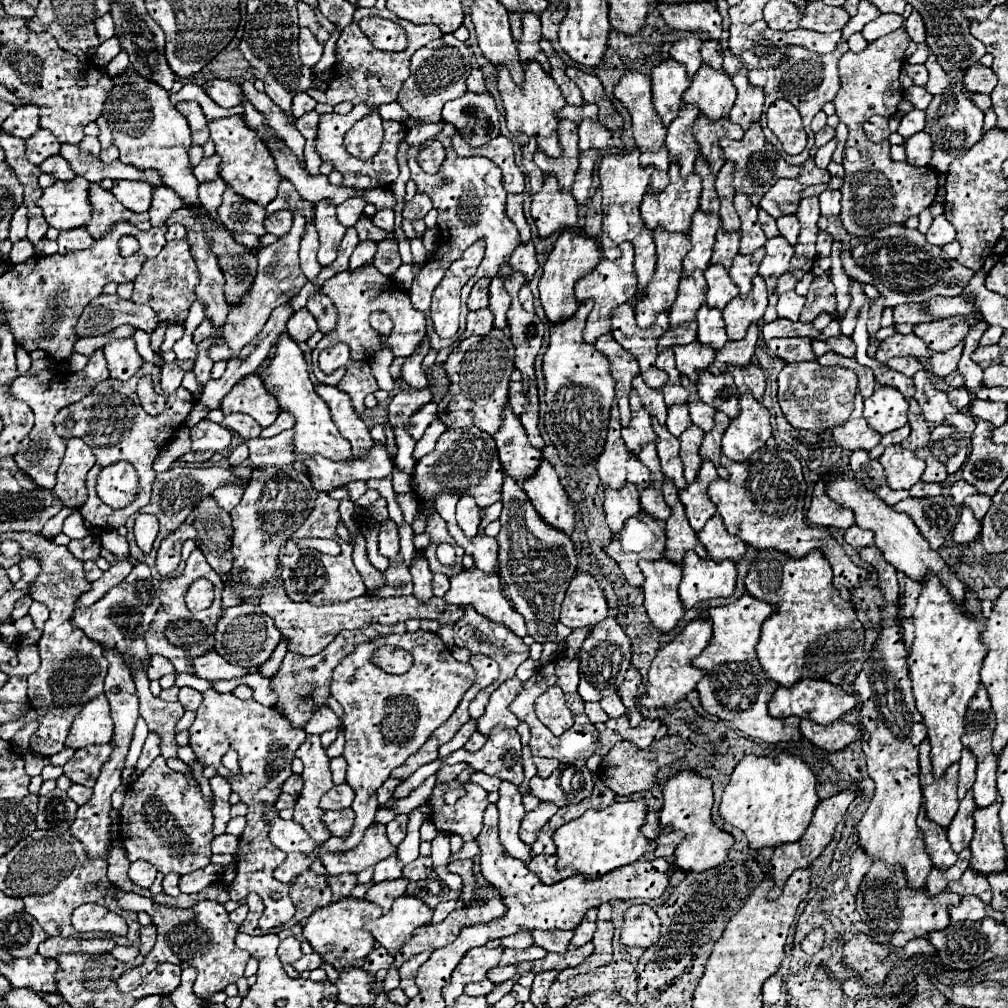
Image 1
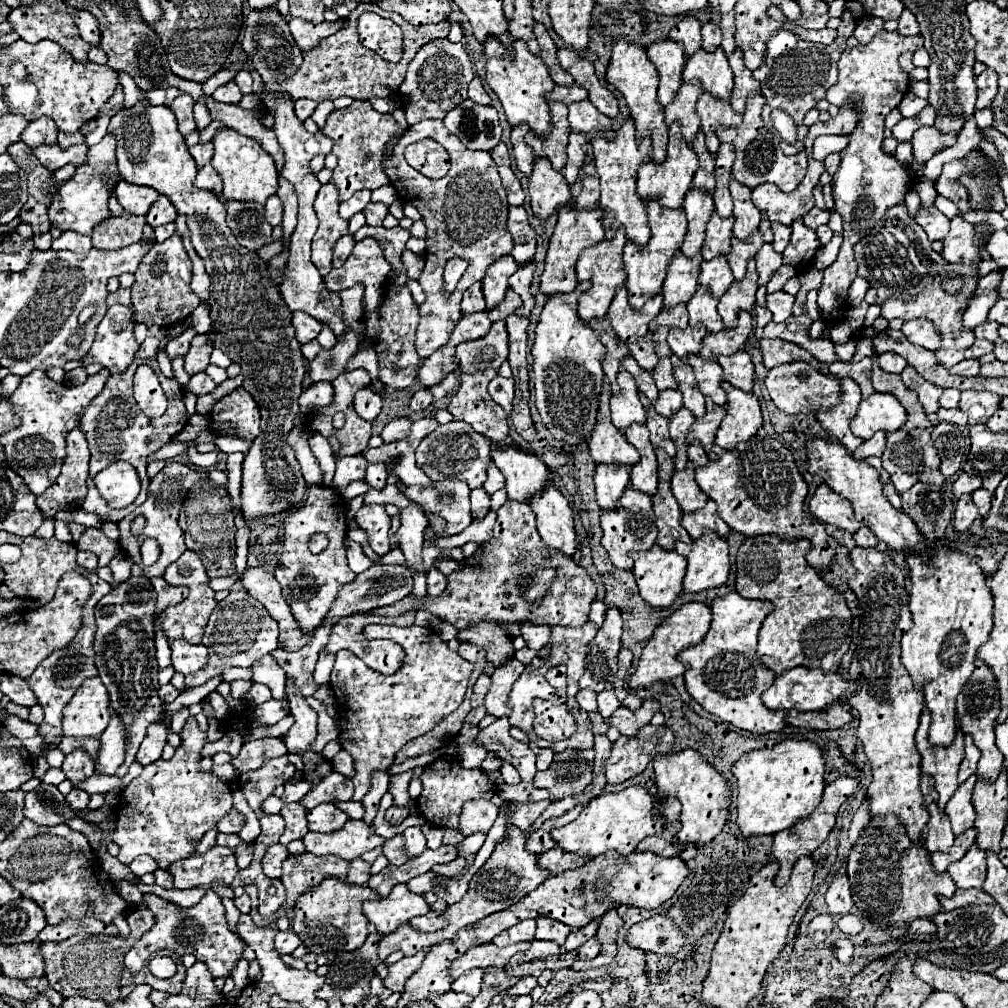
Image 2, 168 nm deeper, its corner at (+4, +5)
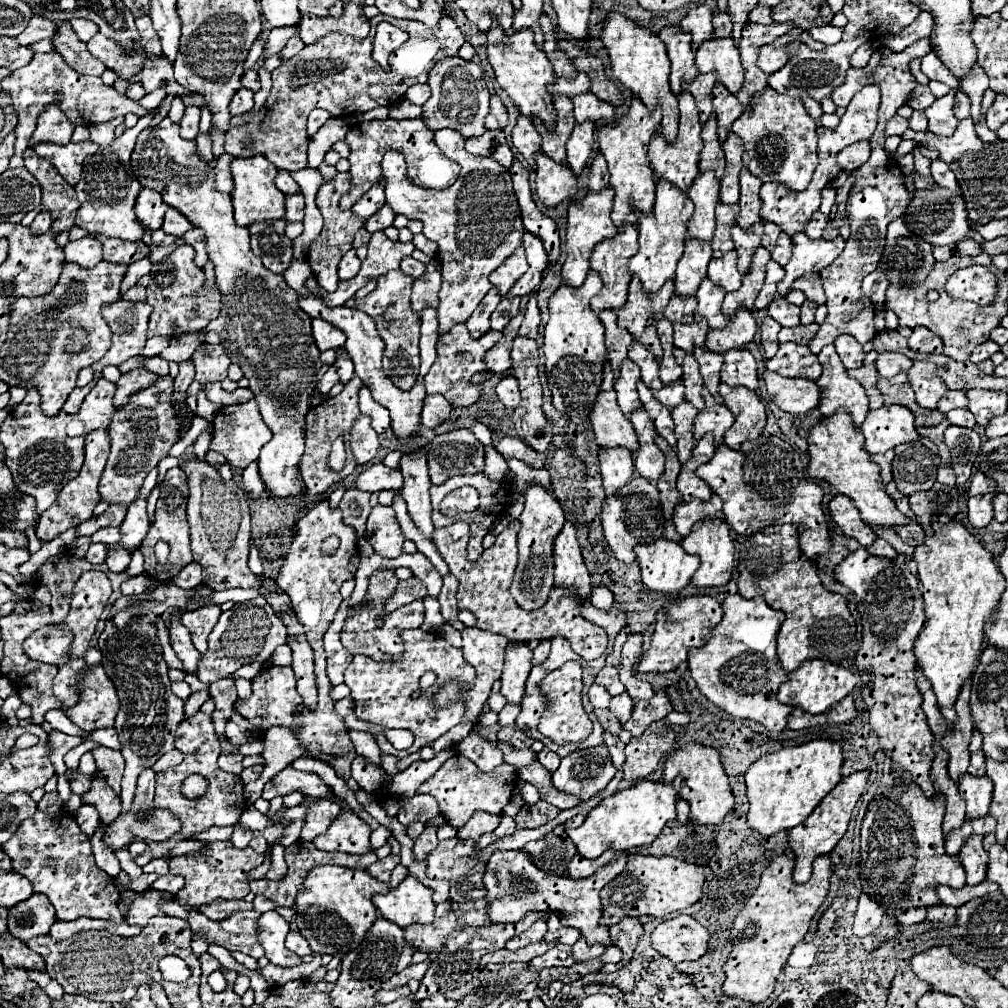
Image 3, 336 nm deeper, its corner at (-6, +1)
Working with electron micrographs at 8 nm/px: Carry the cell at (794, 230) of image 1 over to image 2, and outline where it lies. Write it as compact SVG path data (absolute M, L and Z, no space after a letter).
M772 222L772 232L774 232L774 242L772 242L772 246L776 248L776 252L784 252L784 248L786 248L788 242L790 242L792 228L790 228L790 226L784 226L784 224L778 224L778 222Z

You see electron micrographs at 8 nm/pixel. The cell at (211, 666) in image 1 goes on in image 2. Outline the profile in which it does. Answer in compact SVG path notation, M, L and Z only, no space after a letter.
M172 642L172 666L180 674L192 674L202 670L208 664L208 648L204 644L190 644L190 642Z

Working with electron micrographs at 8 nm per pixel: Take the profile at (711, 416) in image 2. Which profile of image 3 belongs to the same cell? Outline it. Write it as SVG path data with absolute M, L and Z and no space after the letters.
M702 388L702 398L704 398L706 408L702 412L698 412L698 416L694 420L694 438L700 440L706 432L712 432L714 442L718 446L724 442L724 432L732 426L734 416L726 406L720 406L706 388Z

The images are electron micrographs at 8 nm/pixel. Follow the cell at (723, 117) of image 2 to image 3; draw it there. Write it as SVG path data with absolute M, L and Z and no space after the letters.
M716 82L714 90L712 90L712 104L714 104L716 116L718 116L718 140L724 142L734 120L742 116L744 106L720 82Z

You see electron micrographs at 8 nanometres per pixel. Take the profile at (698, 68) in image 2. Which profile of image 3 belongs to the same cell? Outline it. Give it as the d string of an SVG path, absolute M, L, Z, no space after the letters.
M732 36L710 38L710 40L702 42L702 46L696 50L696 66L702 74L716 70L718 80L732 94L736 94L742 88L744 68L742 68L740 52L738 52Z

